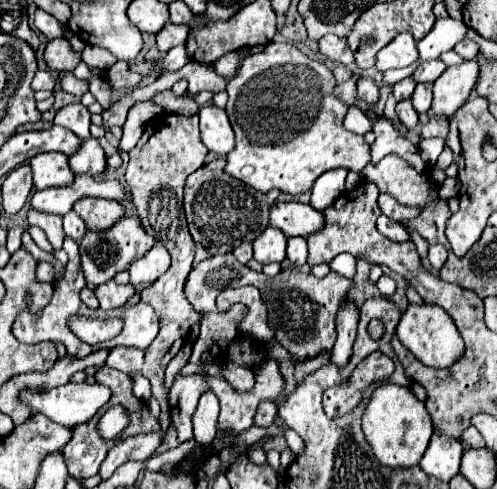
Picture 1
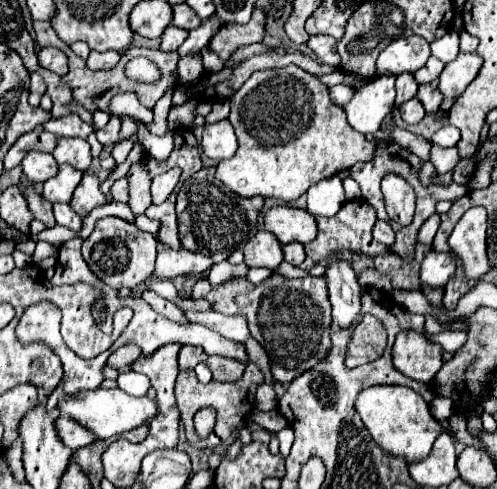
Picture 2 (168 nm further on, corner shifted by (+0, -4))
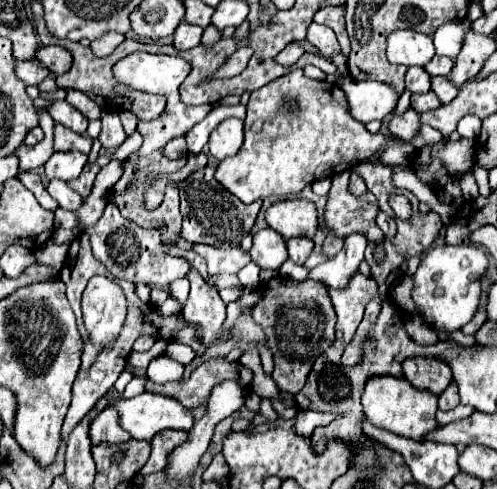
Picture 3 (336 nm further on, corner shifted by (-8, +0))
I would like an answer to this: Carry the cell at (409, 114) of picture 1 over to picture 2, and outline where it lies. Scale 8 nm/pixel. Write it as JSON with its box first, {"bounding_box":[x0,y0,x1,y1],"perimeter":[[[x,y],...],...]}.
{"bounding_box":[400,98,426,124],"perimeter":[[[412,98],[412,100],[408,100],[408,102],[404,102],[404,104],[400,106],[400,116],[402,116],[402,120],[404,120],[406,124],[418,124],[418,122],[426,116],[426,112],[424,112],[420,100]]]}

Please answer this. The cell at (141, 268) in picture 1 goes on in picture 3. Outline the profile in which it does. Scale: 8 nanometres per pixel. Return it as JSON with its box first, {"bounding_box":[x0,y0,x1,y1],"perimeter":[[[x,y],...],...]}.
{"bounding_box":[194,244,250,274],"perimeter":[[[196,244],[194,252],[198,252],[206,262],[208,262],[208,274],[236,274],[240,268],[244,268],[250,262],[250,254],[246,250],[238,248],[214,248],[214,246],[204,246]]]}

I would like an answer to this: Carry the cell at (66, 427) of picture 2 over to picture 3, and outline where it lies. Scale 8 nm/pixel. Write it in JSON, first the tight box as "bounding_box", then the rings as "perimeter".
{"bounding_box":[90,408,132,444],"perimeter":[[[106,408],[100,416],[96,416],[96,420],[92,422],[90,438],[92,438],[92,444],[100,444],[100,442],[122,444],[132,440],[132,436],[126,430],[122,430],[116,408]]]}

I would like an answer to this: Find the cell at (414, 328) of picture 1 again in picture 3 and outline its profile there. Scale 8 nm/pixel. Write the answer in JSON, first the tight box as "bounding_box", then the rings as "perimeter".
{"bounding_box":[402,358,452,396],"perimeter":[[[408,358],[402,364],[404,378],[416,388],[426,390],[434,396],[440,396],[452,382],[452,372],[444,362],[438,362],[436,358]]]}

